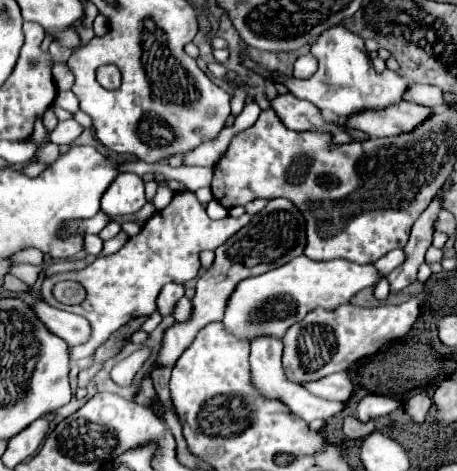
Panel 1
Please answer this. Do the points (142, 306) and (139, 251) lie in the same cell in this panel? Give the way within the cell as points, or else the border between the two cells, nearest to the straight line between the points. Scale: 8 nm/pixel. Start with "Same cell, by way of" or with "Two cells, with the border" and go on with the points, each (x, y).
Same cell, by way of (147, 275)

